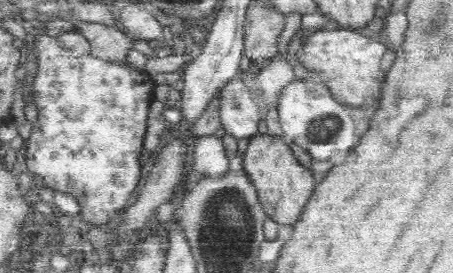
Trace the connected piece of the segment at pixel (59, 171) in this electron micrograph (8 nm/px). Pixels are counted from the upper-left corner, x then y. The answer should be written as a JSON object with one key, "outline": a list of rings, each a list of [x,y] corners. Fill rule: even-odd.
{"outline":[[[42,26],[32,38],[38,50],[38,74],[31,100],[38,108],[38,122],[32,126],[32,134],[26,142],[27,169],[31,174],[40,174],[46,187],[74,196],[81,206],[77,218],[104,226],[118,210],[128,208],[128,198],[134,195],[132,190],[136,190],[140,182],[142,140],[146,136],[146,116],[156,82],[131,64],[120,65],[92,56],[90,42],[77,30],[51,38]]]}

